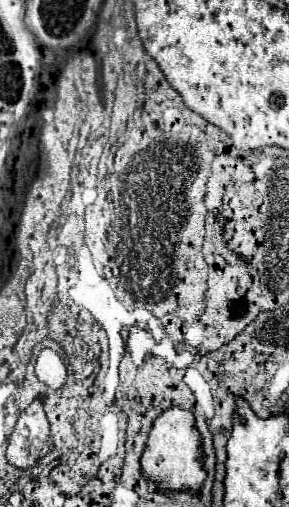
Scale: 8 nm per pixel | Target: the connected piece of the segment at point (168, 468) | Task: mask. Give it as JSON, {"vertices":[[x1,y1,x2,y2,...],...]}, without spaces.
{"vertices":[[180,407,164,411,150,431,146,451,142,455,142,471,146,479,152,479,160,489,190,489,198,491,206,479,206,471,200,463,200,435,194,427,194,415]]}

